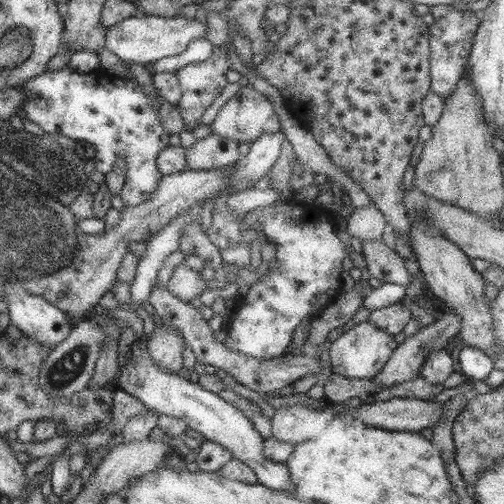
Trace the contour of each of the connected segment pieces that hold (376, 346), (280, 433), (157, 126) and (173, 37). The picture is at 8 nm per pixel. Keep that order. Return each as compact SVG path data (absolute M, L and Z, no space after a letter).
M364 321L346 330L339 338L334 338L330 346L332 371L337 375L354 379L372 379L382 372L392 353L398 348L395 338L380 330L374 323Z
M333 403L332 410L330 408L325 411L316 411L304 405L285 405L282 406L274 416L271 417L271 427L273 437L292 444L304 442L306 439L316 438L328 426L329 422L340 414L344 404Z
M68 65L62 70L46 71L34 80L16 88L26 93L26 100L23 102L23 118L36 123L44 133L67 136L76 143L90 142L96 151L93 161L96 164L95 170L98 172L108 174L117 156L127 160L127 177L119 194L125 205L136 206L144 200L150 200L150 194L154 194L158 182L163 178L156 166L156 159L161 150L169 146L170 134L160 123L160 110L156 111L150 107L146 95L142 93L142 86L137 81L122 79L101 70L81 74Z
M136 14L111 26L105 36L105 47L124 63L137 63L149 66L166 57L176 56L185 50L189 43L198 37L206 38L207 22L200 23L196 18L163 17Z

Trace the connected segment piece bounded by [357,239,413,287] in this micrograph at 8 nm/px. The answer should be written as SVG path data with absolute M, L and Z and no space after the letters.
M379 240L362 242L357 245L367 262L367 275L378 278L383 283L408 286L413 276L408 272L405 261Z

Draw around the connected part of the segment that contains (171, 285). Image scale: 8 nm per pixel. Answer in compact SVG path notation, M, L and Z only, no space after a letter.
M184 262L174 269L167 286L175 297L184 302L190 302L208 289L207 281L202 278L201 271L192 270Z

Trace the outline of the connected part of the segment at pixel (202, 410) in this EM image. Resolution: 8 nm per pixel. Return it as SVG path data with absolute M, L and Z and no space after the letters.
M141 340L131 345L128 360L131 360L131 363L119 365L118 386L122 390L135 396L147 410L155 411L157 415L179 418L192 430L200 432L208 441L230 450L234 459L240 460L256 473L258 483L272 490L290 491L294 494L295 484L291 481L289 466L286 463L264 458L265 438L254 428L241 410L220 395L206 390L199 383L194 383L189 378L158 366L150 356L147 345L144 345Z

